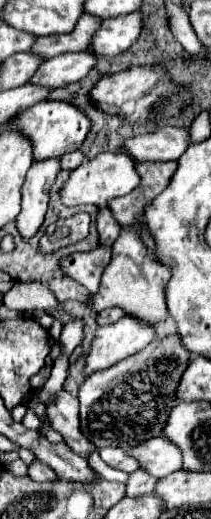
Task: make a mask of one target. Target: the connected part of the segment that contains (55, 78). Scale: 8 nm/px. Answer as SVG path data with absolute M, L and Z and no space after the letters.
M76 51L76 53L64 53L56 55L52 59L46 59L36 75L32 77L32 83L44 85L44 87L64 87L70 83L76 83L88 75L90 69L98 63L96 53L92 51Z

